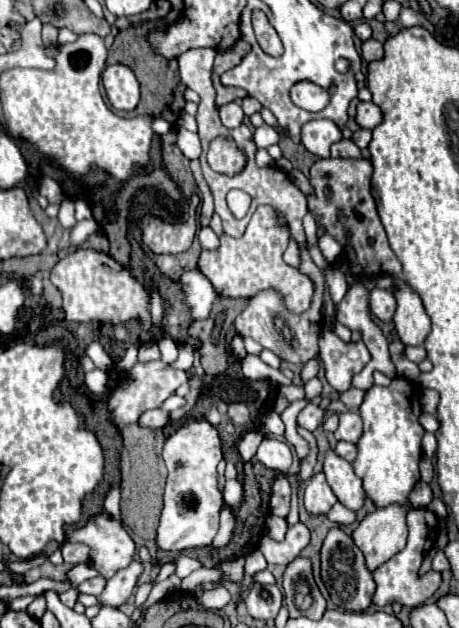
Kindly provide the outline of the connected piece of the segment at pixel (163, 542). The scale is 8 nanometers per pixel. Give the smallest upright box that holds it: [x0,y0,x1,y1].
[155,419,223,553]

